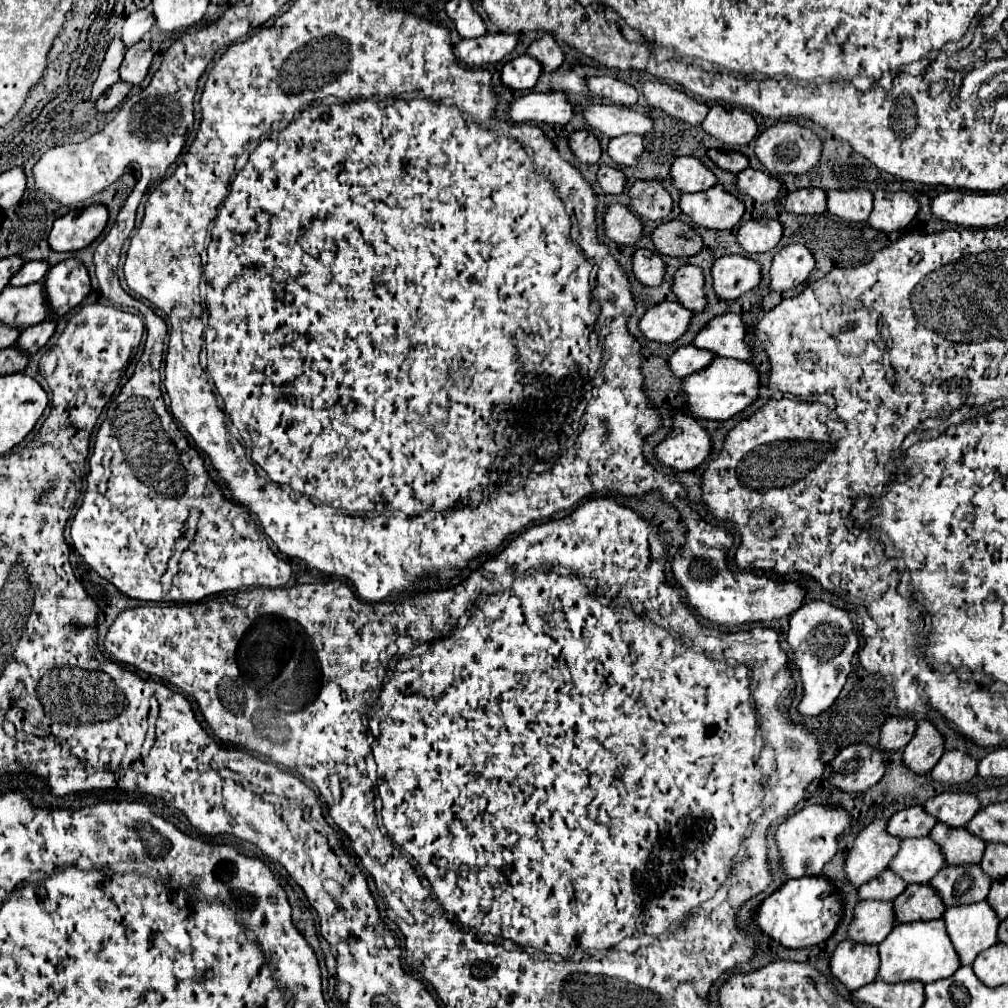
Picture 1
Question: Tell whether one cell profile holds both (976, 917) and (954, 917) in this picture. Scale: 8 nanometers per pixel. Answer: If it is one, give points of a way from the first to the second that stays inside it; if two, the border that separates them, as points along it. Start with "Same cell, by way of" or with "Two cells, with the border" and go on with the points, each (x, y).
Same cell, by way of (964, 926)

